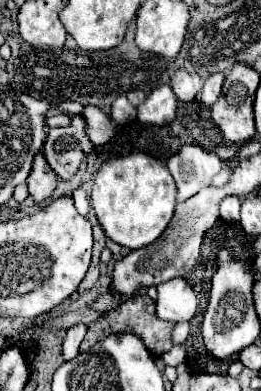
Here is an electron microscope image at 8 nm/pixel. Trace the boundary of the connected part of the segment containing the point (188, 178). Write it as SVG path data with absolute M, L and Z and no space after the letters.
M185 145L167 161L177 185L177 203L193 197L223 169L223 161L197 145Z

